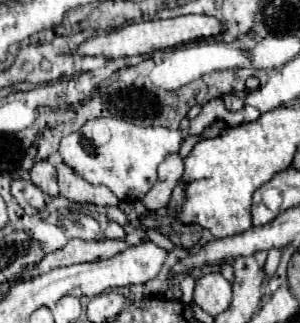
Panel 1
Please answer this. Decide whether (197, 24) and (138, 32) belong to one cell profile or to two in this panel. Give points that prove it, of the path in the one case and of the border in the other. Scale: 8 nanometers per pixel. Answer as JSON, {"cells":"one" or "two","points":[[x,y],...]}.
{"cells":"one","points":[[167,29]]}

